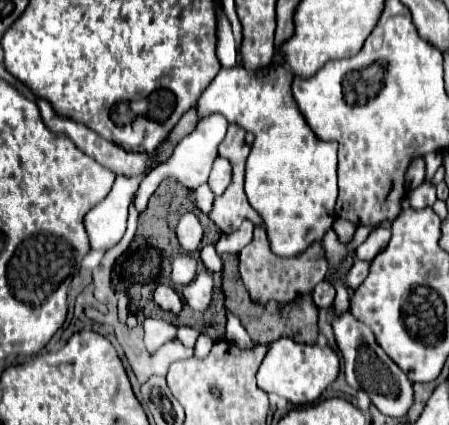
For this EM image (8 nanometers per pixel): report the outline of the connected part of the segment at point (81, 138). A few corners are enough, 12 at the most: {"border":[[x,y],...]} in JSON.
{"border":[[38,99],[46,127],[70,137],[80,151],[114,175],[148,169],[148,155],[128,153],[88,127],[56,115]]}

